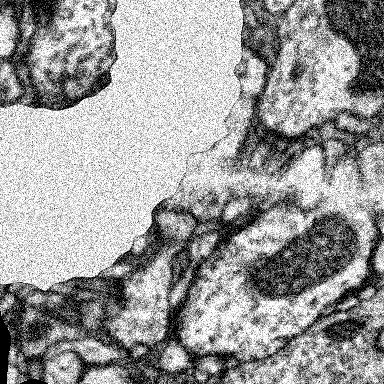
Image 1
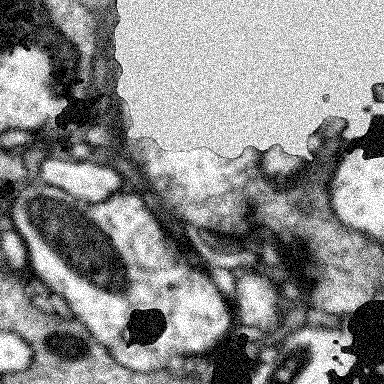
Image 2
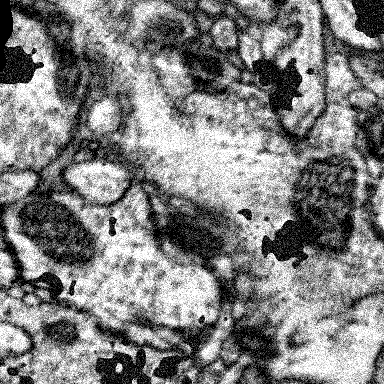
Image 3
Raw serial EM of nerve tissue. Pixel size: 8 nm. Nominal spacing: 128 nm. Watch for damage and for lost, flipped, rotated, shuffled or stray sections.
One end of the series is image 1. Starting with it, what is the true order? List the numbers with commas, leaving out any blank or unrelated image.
1, 2, 3

